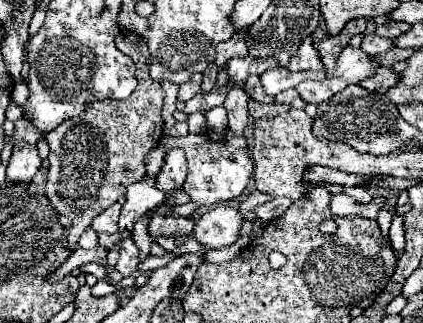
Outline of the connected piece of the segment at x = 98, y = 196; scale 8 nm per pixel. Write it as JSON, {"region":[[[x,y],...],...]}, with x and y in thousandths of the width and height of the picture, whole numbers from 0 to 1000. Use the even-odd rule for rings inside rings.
{"region":[[[291,93],[277,105],[272,136],[291,136],[291,155],[305,155],[300,136],[310,136],[310,186],[324,204],[329,248],[319,285],[300,310],[220,316],[201,353],[154,372],[144,390],[135,390],[135,402],[106,421],[121,458],[121,520],[111,539],[106,601],[135,656],[173,681],[158,712],[158,768],[168,780],[182,774],[182,743],[201,706],[210,706],[220,675],[296,607],[305,570],[343,551],[348,471],[357,471],[385,421],[381,328],[390,285],[352,241],[352,155],[343,124],[329,105]]]}

